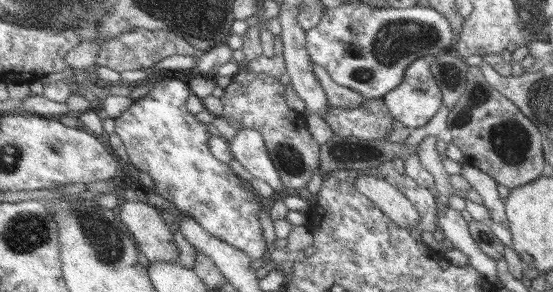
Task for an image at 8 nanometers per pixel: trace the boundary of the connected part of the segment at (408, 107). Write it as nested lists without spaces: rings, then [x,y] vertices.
[[[435,56],[423,57],[414,61],[404,74],[404,81],[383,97],[391,116],[409,129],[425,126],[443,104],[441,89],[429,70],[433,61],[435,61]]]

